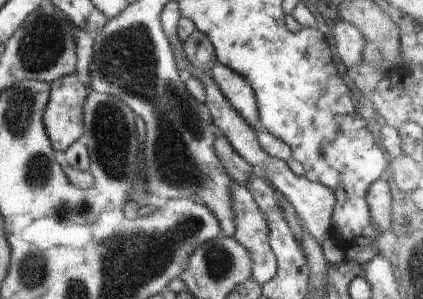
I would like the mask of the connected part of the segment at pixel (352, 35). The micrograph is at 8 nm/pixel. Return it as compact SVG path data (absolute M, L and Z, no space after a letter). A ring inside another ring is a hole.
M339 19L333 29L333 37L335 38L335 51L345 67L353 72L364 66L363 53L367 41L354 25Z

